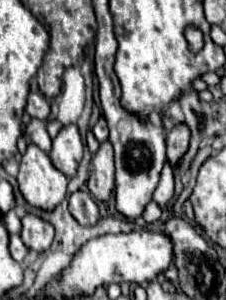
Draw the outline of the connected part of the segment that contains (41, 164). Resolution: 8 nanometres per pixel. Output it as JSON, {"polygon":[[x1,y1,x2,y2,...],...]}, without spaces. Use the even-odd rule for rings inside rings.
{"polygon":[[29,144,27,152,21,158,17,184,23,198,33,208,45,212,51,212,67,196,67,178,35,144]]}

